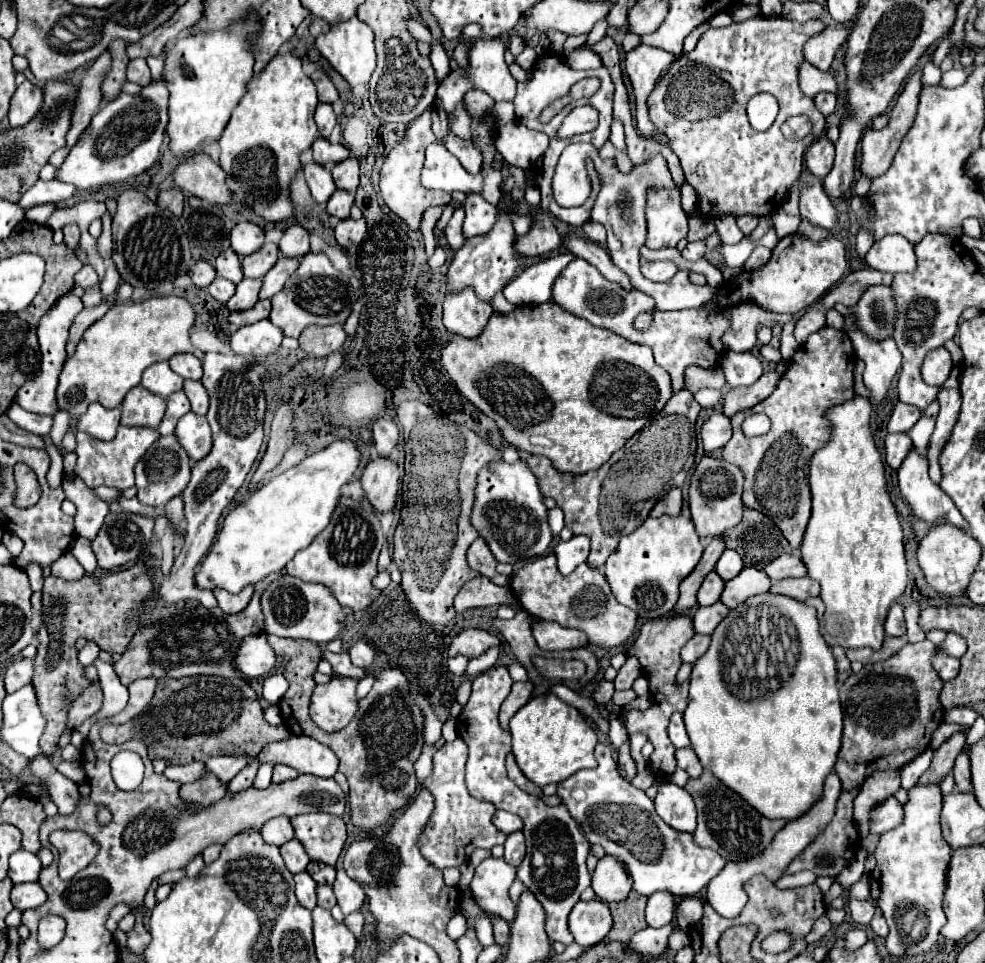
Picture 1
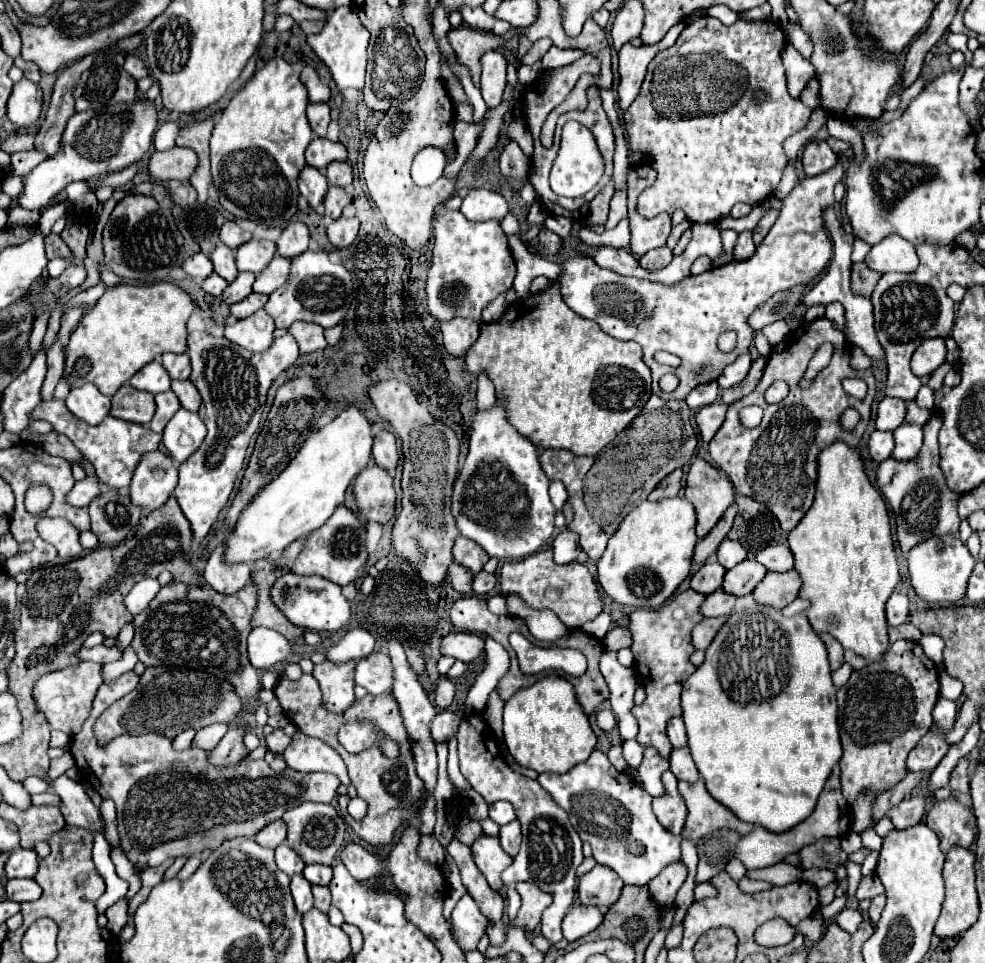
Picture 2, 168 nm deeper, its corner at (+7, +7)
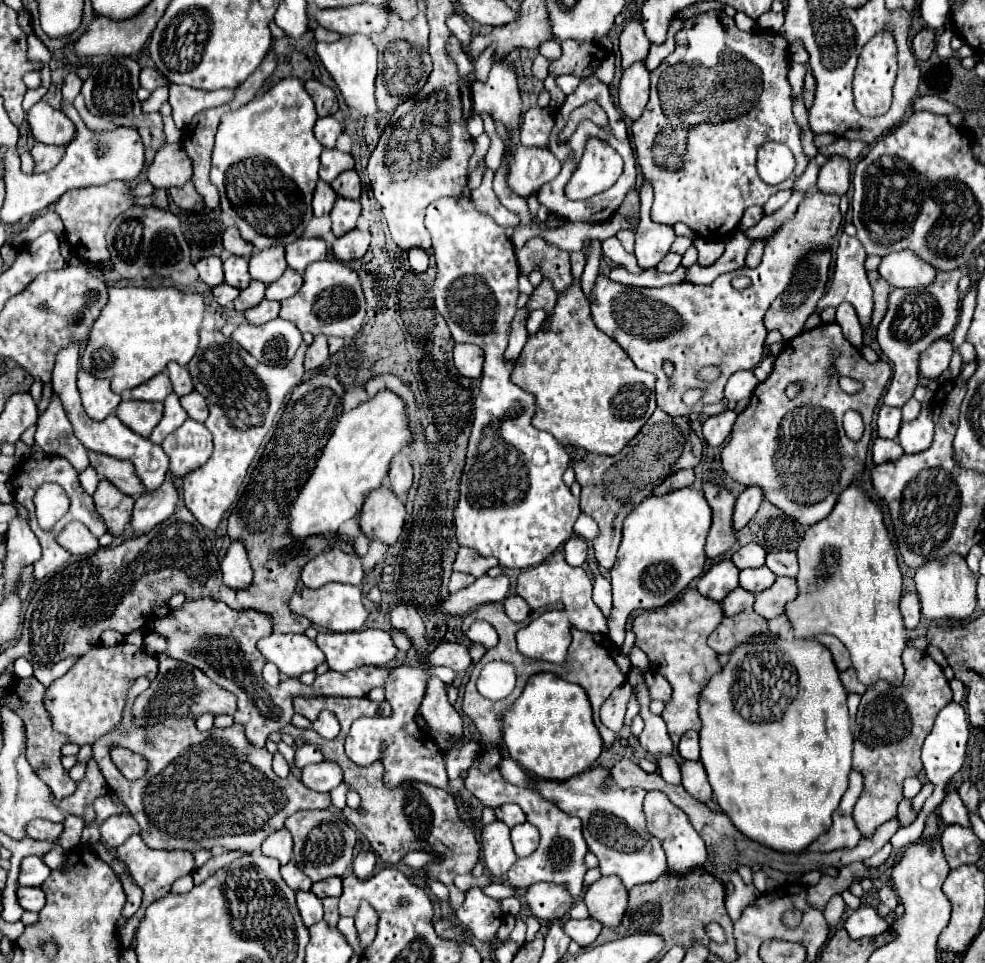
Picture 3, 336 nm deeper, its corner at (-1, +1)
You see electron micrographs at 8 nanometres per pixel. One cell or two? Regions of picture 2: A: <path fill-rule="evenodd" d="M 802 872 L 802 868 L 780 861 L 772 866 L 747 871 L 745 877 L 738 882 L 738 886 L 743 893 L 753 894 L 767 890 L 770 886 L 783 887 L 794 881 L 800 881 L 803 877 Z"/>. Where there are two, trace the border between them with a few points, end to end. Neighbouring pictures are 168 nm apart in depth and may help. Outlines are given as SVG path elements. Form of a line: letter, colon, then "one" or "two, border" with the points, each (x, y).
A: two, border (745, 876), (755, 880), (765, 880), (771, 885)

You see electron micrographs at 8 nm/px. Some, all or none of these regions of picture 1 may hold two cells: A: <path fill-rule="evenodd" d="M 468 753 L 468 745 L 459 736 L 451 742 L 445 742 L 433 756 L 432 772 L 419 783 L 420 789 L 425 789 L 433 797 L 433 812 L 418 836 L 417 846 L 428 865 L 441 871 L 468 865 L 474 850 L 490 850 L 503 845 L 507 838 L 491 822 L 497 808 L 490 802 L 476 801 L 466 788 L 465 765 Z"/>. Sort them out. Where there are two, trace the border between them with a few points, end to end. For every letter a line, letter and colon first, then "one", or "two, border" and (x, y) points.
A: one

